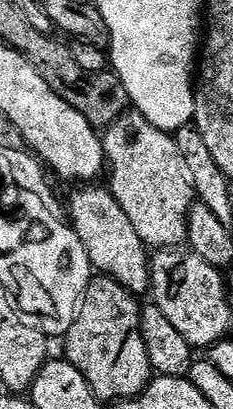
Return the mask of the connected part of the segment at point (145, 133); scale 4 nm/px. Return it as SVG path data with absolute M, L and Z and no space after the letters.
M138 112L123 114L113 125L102 131L101 139L105 170L108 175L111 173L111 195L117 200L117 204L121 204L121 208L125 208L125 216L129 216L129 224L133 224L137 236L141 236L143 243L155 250L182 247L187 240L187 217L196 197L178 141L168 131L153 128L153 124L149 124L145 116Z

